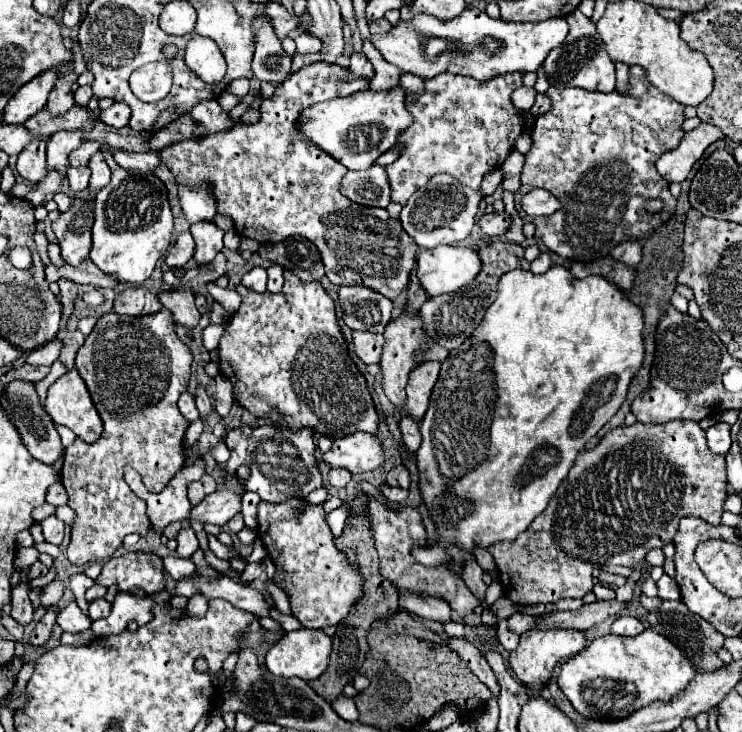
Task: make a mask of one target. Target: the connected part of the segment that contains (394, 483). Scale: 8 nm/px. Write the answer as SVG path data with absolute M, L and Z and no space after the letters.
M404 465L394 467L392 471L386 473L386 483L388 483L390 487L402 487L402 489L408 489L408 485L410 485L410 473L408 473L408 469L406 469Z

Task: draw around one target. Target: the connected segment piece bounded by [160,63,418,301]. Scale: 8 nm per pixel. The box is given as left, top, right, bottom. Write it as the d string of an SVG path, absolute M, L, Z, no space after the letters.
M312 63L302 67L298 73L290 75L286 83L280 83L276 87L270 99L262 101L260 105L262 117L258 123L254 125L236 123L234 129L228 133L204 137L202 141L180 141L170 147L164 147L160 153L162 153L164 165L170 167L178 185L190 187L190 189L204 187L204 185L210 187L216 199L218 213L234 219L236 233L240 237L248 237L258 243L276 243L290 235L302 235L318 247L326 269L326 277L334 285L364 285L394 301L408 285L410 271L414 267L416 251L418 251L416 241L402 229L400 219L390 217L386 209L364 207L346 199L340 193L340 177L344 177L348 169L344 169L328 153L322 153L322 149L310 149L314 145L308 145L308 141L302 141L296 129L296 119L302 109L310 107L312 103L346 97L362 89L368 89L368 81L358 81L350 77L346 69L338 65Z

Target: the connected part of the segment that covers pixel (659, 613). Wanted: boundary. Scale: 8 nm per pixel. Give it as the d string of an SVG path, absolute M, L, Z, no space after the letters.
M662 601L658 609L648 611L646 621L650 623L652 629L656 629L658 633L662 633L666 639L670 639L672 643L676 643L676 647L690 657L692 665L696 665L696 669L700 673L704 671L714 671L720 669L724 663L718 659L716 651L722 647L724 637L720 633L714 633L714 629L710 629L710 625L706 625L706 621L702 621L702 617L698 617L696 613L690 613L688 607L682 601Z

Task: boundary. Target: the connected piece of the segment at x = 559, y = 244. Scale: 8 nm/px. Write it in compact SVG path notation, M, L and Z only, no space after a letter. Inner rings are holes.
M630 67L630 71L628 71L628 83L630 83L630 89L628 89L628 93L618 93L618 91L612 91L612 93L598 93L598 91L586 91L586 89L580 89L580 87L576 87L576 89L560 89L560 87L550 87L548 91L546 91L546 95L552 99L552 107L550 107L550 111L548 113L544 113L544 115L538 115L536 117L536 121L534 121L534 127L532 127L532 149L526 153L526 161L524 161L524 167L522 167L522 187L520 187L520 191L516 193L516 211L520 211L520 217L522 219L528 219L526 217L526 213L520 209L520 199L526 195L526 187L528 189L536 189L536 187L540 187L540 189L546 189L546 191L550 191L560 203L562 203L562 207L556 211L556 213L552 213L552 215L548 215L548 217L534 217L532 219L532 223L536 225L536 241L538 243L542 243L542 245L546 245L548 247L548 251L552 251L552 253L556 253L556 255L560 255L560 257L564 257L564 259L568 259L568 261L580 261L580 263L590 263L590 261L598 261L598 259L602 259L602 257L606 257L606 255L610 255L610 251L616 247L616 245L620 245L620 243L624 243L624 241L644 241L646 237L650 237L650 233L654 233L654 229L658 229L660 225L664 225L666 221L670 221L672 217L674 217L674 213L676 213L676 197L672 197L672 193L668 191L668 181L656 171L656 161L658 161L658 157L662 155L662 153L666 153L666 151L672 151L672 149L676 149L678 147L678 143L680 143L680 139L682 139L682 129L680 129L680 123L684 121L684 117L682 117L682 111L684 111L684 105L678 105L678 101L674 101L674 99L670 99L670 97L666 97L664 93L660 93L654 85L650 85L648 81L646 81L646 75L644 75L644 69L642 67ZM646 199L662 199L664 201L664 211L662 213L658 213L658 215L650 215L646 209L644 209L644 201Z

